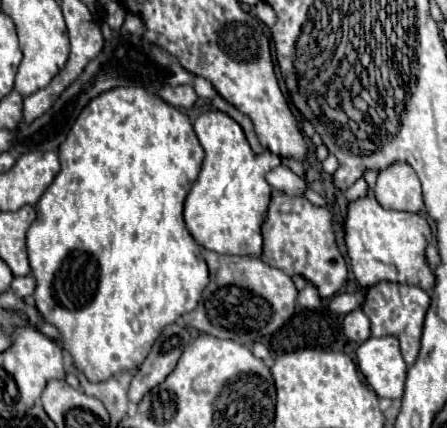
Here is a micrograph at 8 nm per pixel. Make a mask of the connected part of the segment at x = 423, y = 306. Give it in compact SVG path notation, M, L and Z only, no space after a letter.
M377 282L367 288L365 300L361 310L369 316L371 320L371 332L373 336L395 336L401 342L401 352L403 358L409 366L417 360L419 348L421 348L421 332L423 332L423 322L425 314L429 310L431 298L427 292L423 292L419 286L411 284L395 284L395 282Z

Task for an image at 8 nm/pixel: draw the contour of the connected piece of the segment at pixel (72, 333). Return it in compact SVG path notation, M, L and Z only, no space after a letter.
M139 86L111 88L103 94L99 94L97 98L93 98L83 108L83 112L77 116L65 142L59 146L61 170L35 206L37 218L31 224L31 228L27 230L27 252L29 252L29 264L33 270L33 276L37 280L37 288L33 294L37 310L41 312L45 322L59 328L65 350L71 354L75 366L89 378L89 382L101 382L101 380L111 378L113 374L137 368L147 358L147 354L149 354L153 342L159 338L161 330L167 324L173 324L183 312L195 310L195 306L201 298L201 292L209 282L209 272L207 272L207 264L203 260L203 248L193 240L193 236L185 228L183 208L185 196L189 194L193 182L199 176L203 156L205 156L203 146L199 144L189 118L175 106L167 104L165 100L159 100L157 94L147 92L145 88L139 88Z

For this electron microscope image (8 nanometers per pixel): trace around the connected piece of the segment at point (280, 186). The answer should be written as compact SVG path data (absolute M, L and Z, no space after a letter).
M279 164L277 168L273 168L269 174L267 174L267 182L275 188L275 190L279 190L279 192L283 192L283 194L287 194L287 196L303 196L305 194L305 190L307 190L307 182L303 180L303 178L299 178L297 174L293 174L287 166L283 166L283 164Z

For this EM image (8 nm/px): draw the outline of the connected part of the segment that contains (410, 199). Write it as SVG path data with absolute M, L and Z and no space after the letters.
M403 162L391 164L379 172L373 194L387 210L421 212L425 208L419 178L415 170Z

